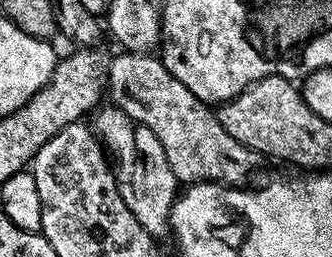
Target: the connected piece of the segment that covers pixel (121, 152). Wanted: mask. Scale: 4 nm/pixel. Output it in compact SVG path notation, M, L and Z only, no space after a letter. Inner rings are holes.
M101 106L95 112L97 115L94 121L92 120L92 127L106 151L111 155L114 177L117 179L121 198L127 204L128 211L132 212L136 221L149 234L155 239L163 239L162 237L166 236L170 229L168 215L180 191L178 176L172 171L164 147L150 128L137 124L121 106L103 107ZM110 117L115 117L122 124L122 129L126 132L126 138L123 141L117 141L114 138L114 121Z

